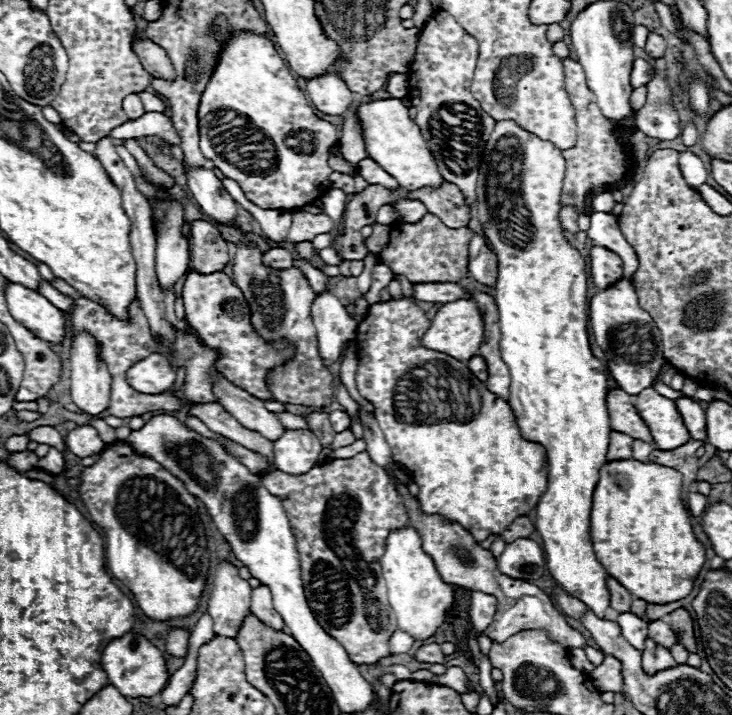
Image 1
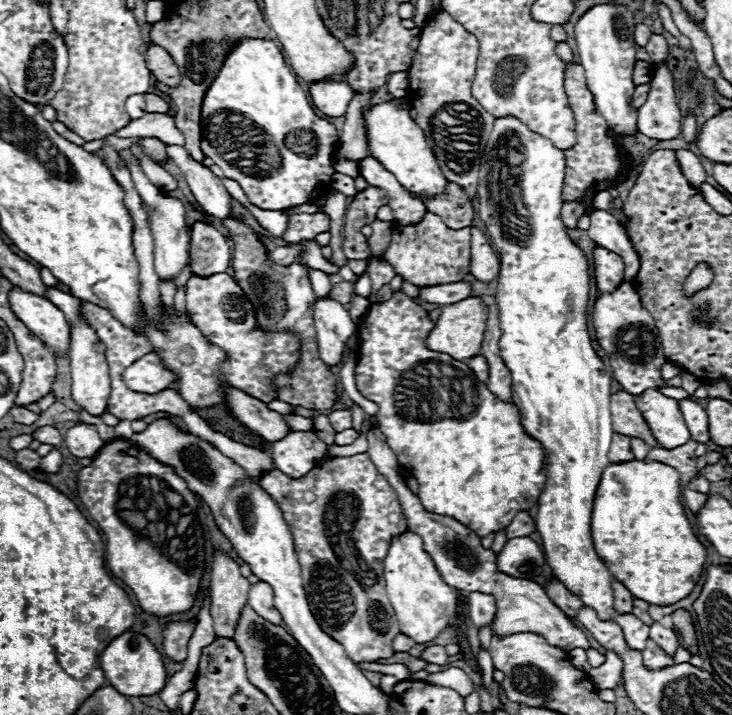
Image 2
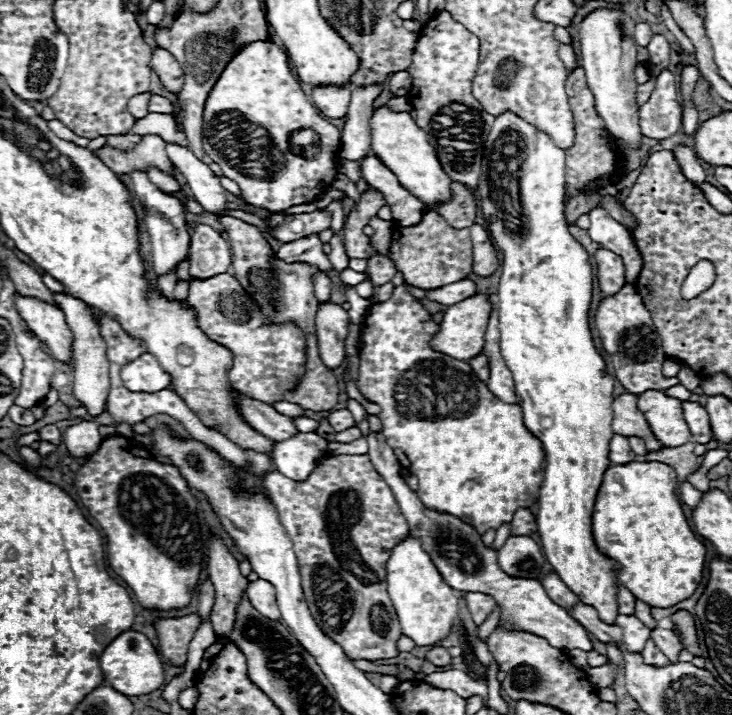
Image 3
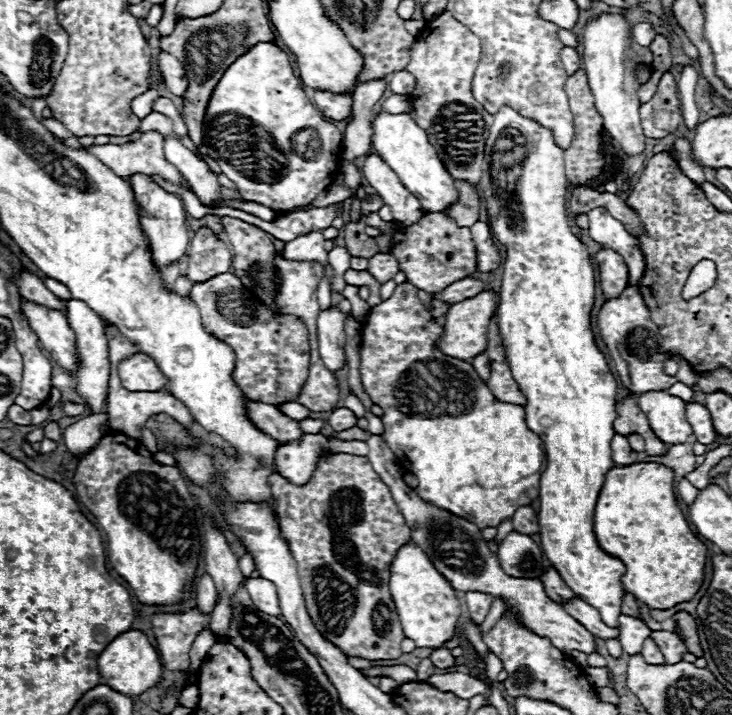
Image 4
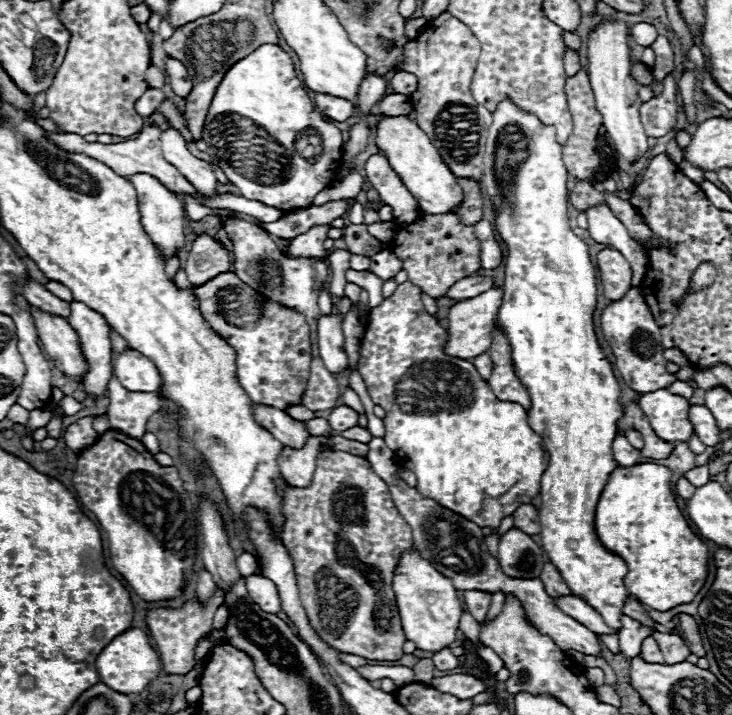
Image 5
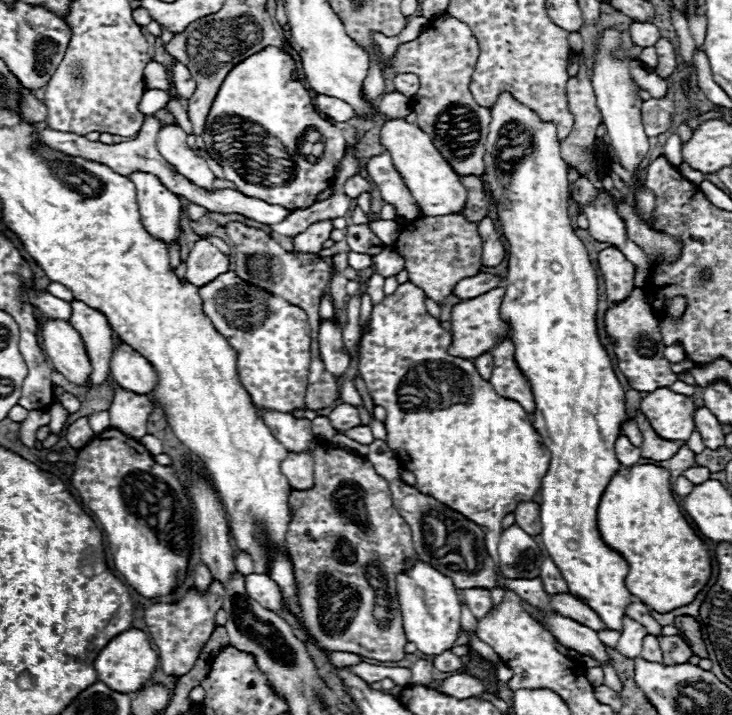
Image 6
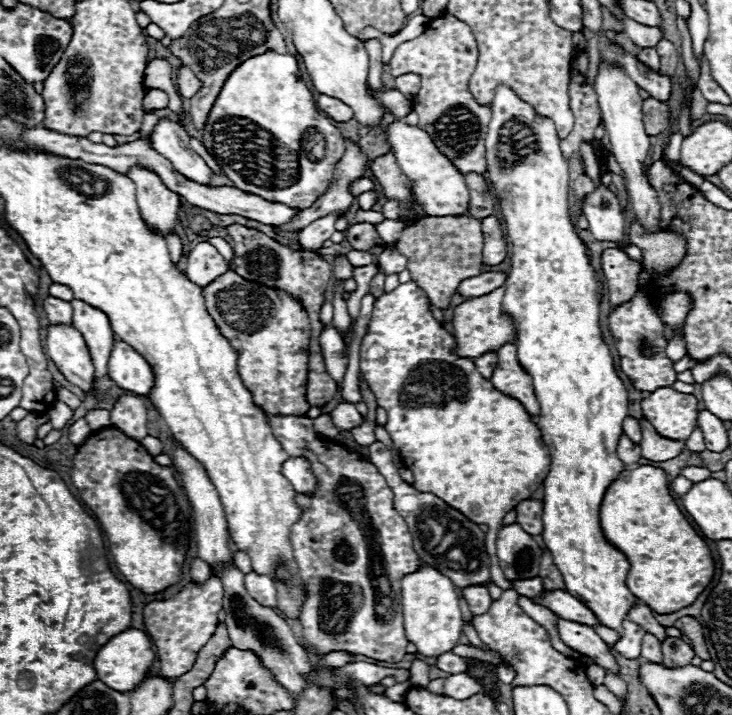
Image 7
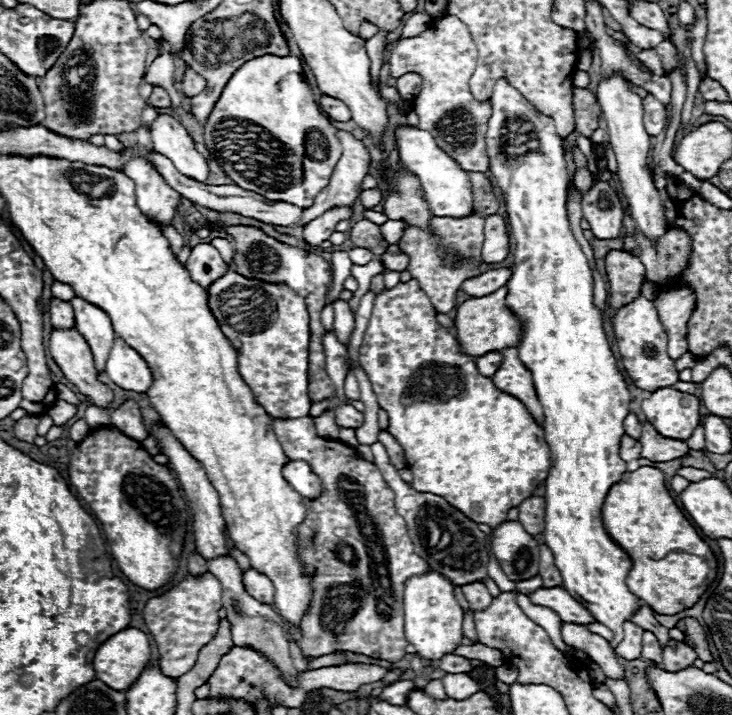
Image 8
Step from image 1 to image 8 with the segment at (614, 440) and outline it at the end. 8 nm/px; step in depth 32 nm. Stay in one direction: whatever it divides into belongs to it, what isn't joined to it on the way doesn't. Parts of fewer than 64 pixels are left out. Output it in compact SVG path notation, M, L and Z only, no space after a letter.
M628 434L622 436L620 440L620 458L624 462L632 462L632 460L638 460L640 458L640 450L642 450L642 444L634 438L630 438Z

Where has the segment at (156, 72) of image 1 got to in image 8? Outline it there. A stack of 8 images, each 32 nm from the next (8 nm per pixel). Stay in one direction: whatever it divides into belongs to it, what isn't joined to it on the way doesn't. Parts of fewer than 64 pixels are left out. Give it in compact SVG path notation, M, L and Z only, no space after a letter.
M190 68L184 70L184 74L182 74L182 78L180 78L180 88L182 88L182 92L184 92L188 98L200 94L200 92L204 90L204 86L206 86L204 78L200 78L200 76L198 76L196 72L192 72Z

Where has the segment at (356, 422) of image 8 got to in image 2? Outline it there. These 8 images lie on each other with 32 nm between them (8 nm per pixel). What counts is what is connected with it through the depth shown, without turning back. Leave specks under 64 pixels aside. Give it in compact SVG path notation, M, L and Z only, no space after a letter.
M334 410L328 414L328 418L330 418L330 424L336 432L352 428L352 414L348 410Z

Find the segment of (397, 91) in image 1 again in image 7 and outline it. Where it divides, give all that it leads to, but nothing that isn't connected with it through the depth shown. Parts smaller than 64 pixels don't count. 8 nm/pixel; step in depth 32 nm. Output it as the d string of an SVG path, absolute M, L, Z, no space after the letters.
M416 74L398 76L394 82L396 82L396 90L402 92L406 98L414 98L416 92L420 90L420 76L416 76Z

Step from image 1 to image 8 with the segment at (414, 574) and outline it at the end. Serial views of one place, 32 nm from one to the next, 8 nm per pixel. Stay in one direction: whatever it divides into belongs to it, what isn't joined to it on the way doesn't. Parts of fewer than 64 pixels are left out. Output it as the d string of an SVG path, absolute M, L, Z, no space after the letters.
M430 570L426 574L412 576L404 582L404 634L406 640L416 648L416 652L422 658L440 660L444 654L454 652L454 648L460 646L462 640L462 620L464 620L464 612L454 596L454 584L446 576L438 574L436 570Z

